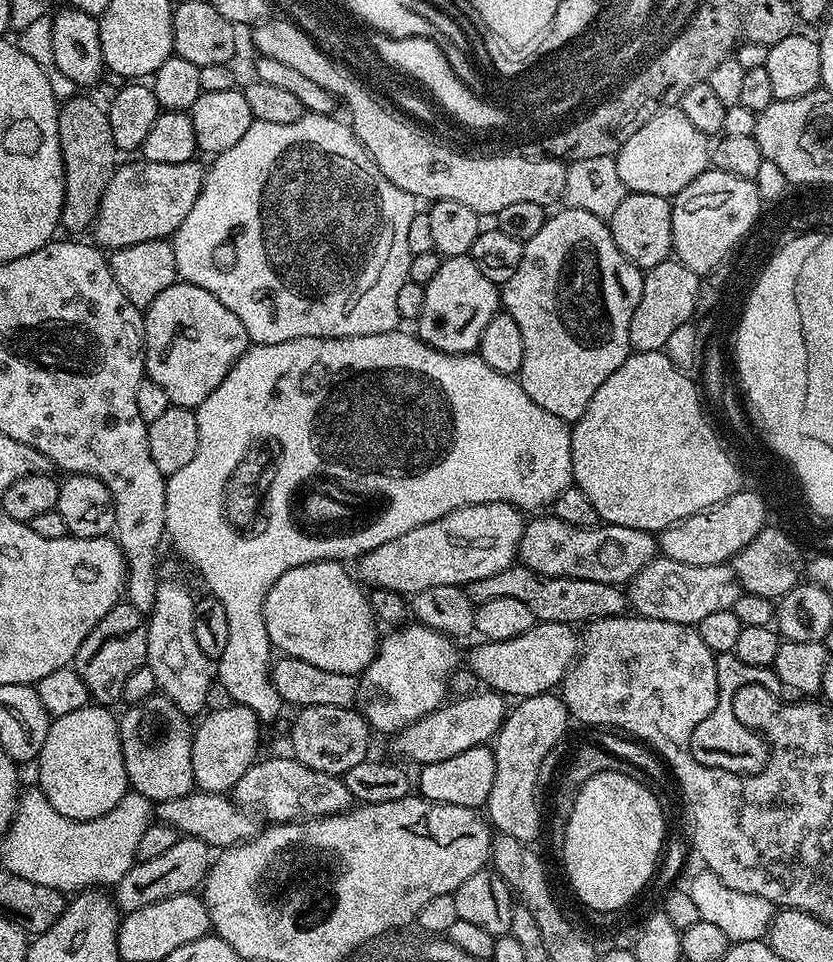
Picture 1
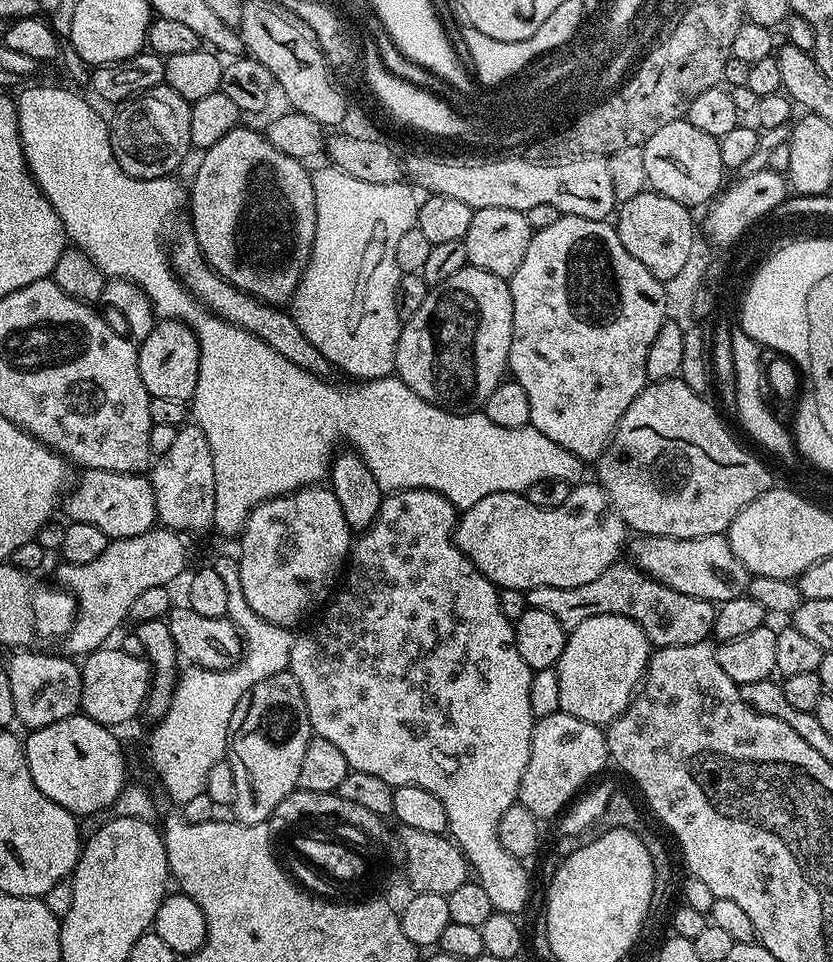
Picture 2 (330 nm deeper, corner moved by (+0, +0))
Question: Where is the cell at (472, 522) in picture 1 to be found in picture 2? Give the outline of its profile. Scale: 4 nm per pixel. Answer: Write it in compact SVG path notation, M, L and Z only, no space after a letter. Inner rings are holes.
M585 482L575 485L570 494L570 498L566 498L566 502L562 506L558 506L554 510L542 510L538 506L534 506L534 502L530 502L527 495L518 492L495 492L494 494L486 494L486 498L482 498L482 502L474 502L472 508L463 509L459 513L456 522L456 545L462 550L462 554L466 554L474 562L474 566L482 573L491 584L495 584L497 589L513 588L514 590L522 590L527 593L529 588L537 588L538 586L562 586L569 588L570 586L582 586L585 582L594 582L594 578L598 578L611 564L617 563L621 559L622 553L626 548L626 541L629 539L630 532L624 523L624 519L616 512L616 507L612 504L612 499L604 493L604 489L596 482Z

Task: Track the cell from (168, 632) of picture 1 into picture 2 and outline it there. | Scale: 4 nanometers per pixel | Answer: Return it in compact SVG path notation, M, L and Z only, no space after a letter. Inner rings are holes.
M189 422L177 428L170 450L155 457L150 468L150 479L156 503L156 519L163 527L185 534L204 532L207 528L213 527L216 505L214 502L214 454L210 454L210 442L206 442L206 434L202 434L197 424Z

